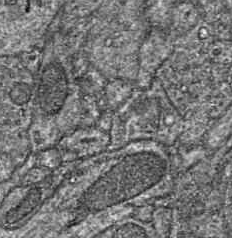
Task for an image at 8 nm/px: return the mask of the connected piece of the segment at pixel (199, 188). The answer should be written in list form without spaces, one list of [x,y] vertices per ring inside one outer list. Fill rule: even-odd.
[[[199,161],[189,169],[175,173],[172,192],[149,200],[136,210],[134,217],[150,222],[156,209],[168,207],[178,208],[182,217],[187,218],[192,213],[204,211],[203,203],[212,190],[213,179],[208,176],[208,163]]]

